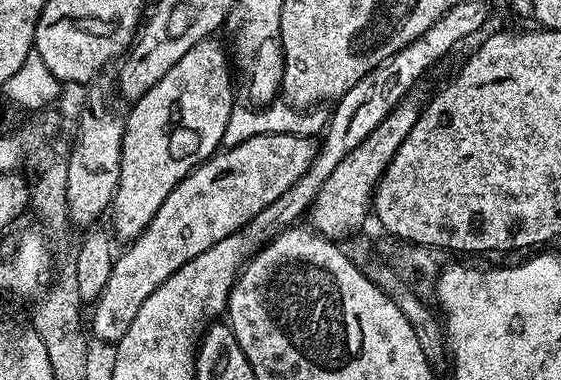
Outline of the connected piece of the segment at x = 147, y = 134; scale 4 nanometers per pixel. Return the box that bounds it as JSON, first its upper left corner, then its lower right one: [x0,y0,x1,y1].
[113,37,237,240]

